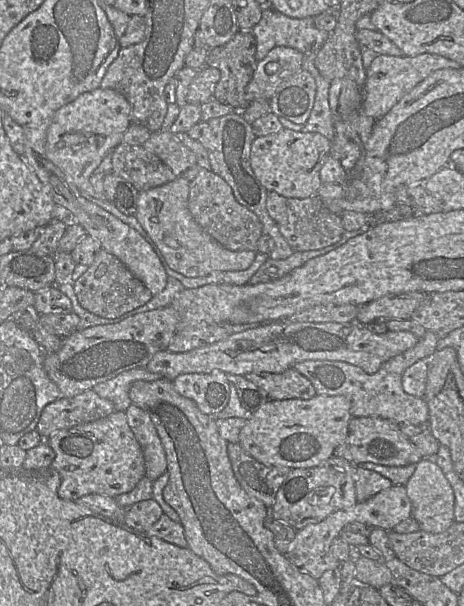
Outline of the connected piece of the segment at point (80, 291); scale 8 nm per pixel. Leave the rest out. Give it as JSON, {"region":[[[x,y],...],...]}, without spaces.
{"region":[[[100,249],[94,262],[74,281],[74,293],[79,304],[102,318],[117,318],[146,304],[153,295],[114,255]]]}

